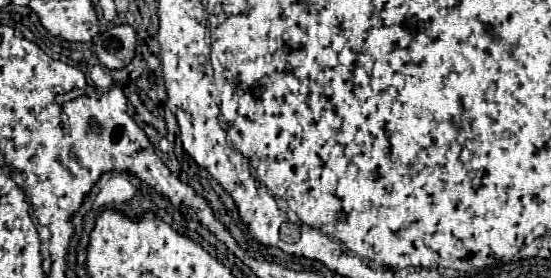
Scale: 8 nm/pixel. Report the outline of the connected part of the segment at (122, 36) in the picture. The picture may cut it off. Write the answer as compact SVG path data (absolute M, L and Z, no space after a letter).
M130 25L108 27L94 41L100 63L108 69L124 69L134 59L136 31Z

